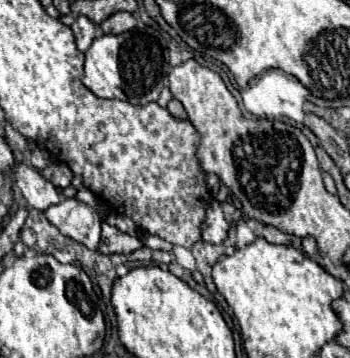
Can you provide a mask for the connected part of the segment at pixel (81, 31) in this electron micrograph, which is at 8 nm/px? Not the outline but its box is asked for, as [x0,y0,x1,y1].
[72,16,96,52]

